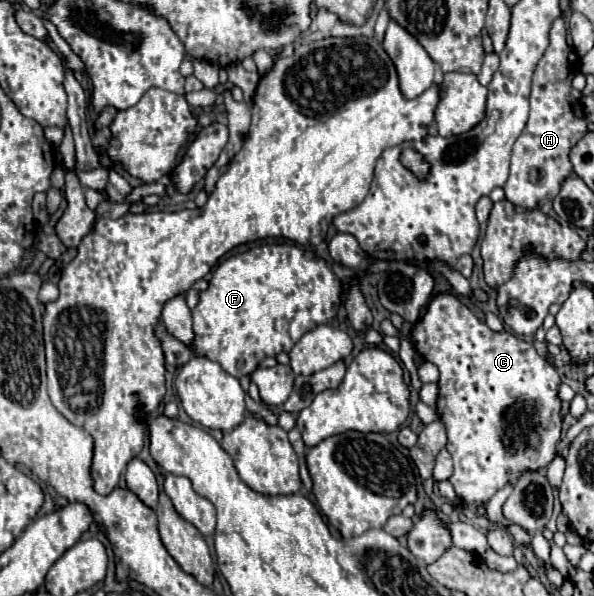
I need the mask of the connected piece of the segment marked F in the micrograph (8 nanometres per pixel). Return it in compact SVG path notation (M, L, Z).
M288 243L260 245L244 253L232 255L228 259L222 259L216 265L212 279L208 281L208 289L198 293L198 305L192 309L194 341L190 347L182 345L182 341L170 335L162 323L156 325L156 337L160 339L166 363L182 367L190 357L198 353L220 363L224 371L240 379L244 375L250 375L264 357L278 355L282 351L288 353L304 333L334 319L340 303L342 303L342 285L332 273L332 269L326 265L326 261L318 257L314 251L306 251L298 245L288 245Z

